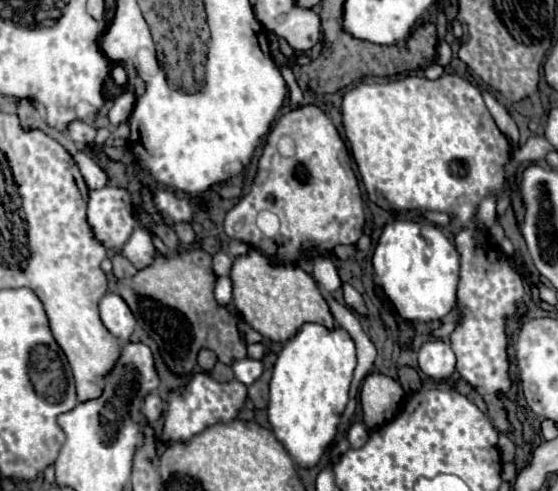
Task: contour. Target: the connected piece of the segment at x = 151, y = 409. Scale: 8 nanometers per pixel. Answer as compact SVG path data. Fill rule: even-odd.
M149 393L149 397L145 399L145 405L143 405L143 415L147 417L147 421L157 421L159 417L161 417L161 413L163 413L163 401L161 401L161 397L157 395L157 393Z

